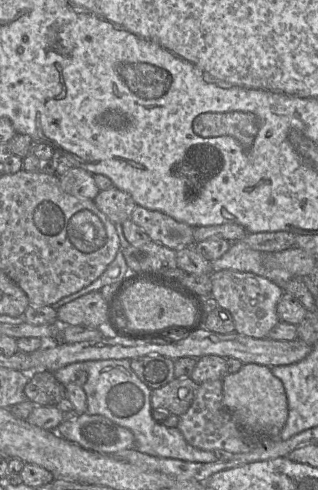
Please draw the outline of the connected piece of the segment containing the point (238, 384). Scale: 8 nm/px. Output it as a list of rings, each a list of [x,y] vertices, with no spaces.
[[[243,364],[234,374],[222,378],[223,404],[231,412],[240,427],[246,431],[262,431],[262,437],[276,438],[288,418],[288,402],[284,386],[270,368],[259,364]]]

